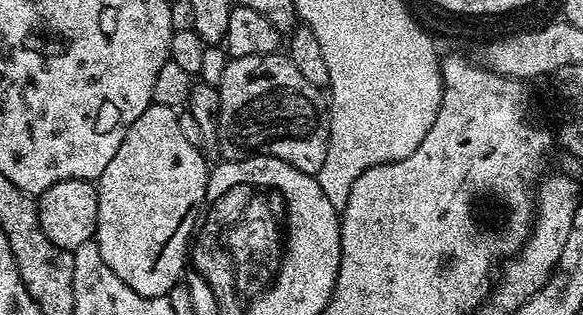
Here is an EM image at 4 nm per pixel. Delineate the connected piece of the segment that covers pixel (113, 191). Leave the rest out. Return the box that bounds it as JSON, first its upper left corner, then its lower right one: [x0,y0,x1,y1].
[95,104,211,298]

